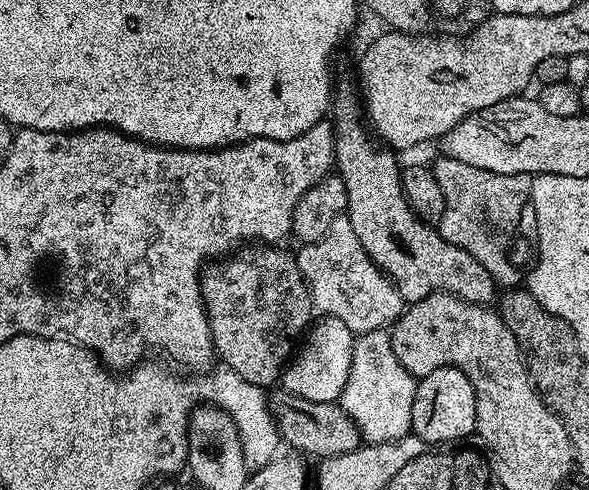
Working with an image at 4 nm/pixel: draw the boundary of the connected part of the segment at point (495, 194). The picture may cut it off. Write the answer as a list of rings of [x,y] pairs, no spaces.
[[[439,155],[437,159],[438,161],[433,161],[432,164],[434,177],[436,178],[436,182],[440,182],[440,190],[444,190],[444,214],[436,221],[439,234],[452,246],[458,246],[460,250],[468,250],[468,254],[472,254],[472,258],[476,258],[476,262],[480,262],[480,266],[484,266],[484,270],[488,270],[488,274],[492,274],[495,284],[499,286],[517,285],[519,283],[518,268],[514,265],[513,258],[510,257],[510,247],[513,246],[514,235],[517,234],[518,227],[522,224],[522,211],[525,208],[527,211],[528,205],[530,204],[530,191],[532,190],[534,176],[531,174],[492,174],[492,170],[480,170],[480,166],[468,166],[468,162],[460,162],[451,156]]]

